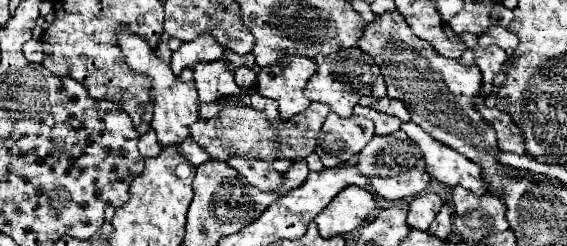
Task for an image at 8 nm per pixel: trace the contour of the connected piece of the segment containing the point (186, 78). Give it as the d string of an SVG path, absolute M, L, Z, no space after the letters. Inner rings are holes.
M120 28L120 32L116 36L118 36L118 44L120 44L120 50L124 54L126 64L134 72L152 78L152 88L150 88L150 92L152 92L152 108L154 108L152 128L158 134L158 142L162 146L180 144L186 136L190 136L188 126L198 120L198 104L196 104L198 94L196 94L194 80L192 80L192 76L194 76L192 68L186 68L180 76L174 76L170 64L162 62L158 58L156 50L152 50L152 46L142 36L136 36L136 34L128 32L128 28Z

